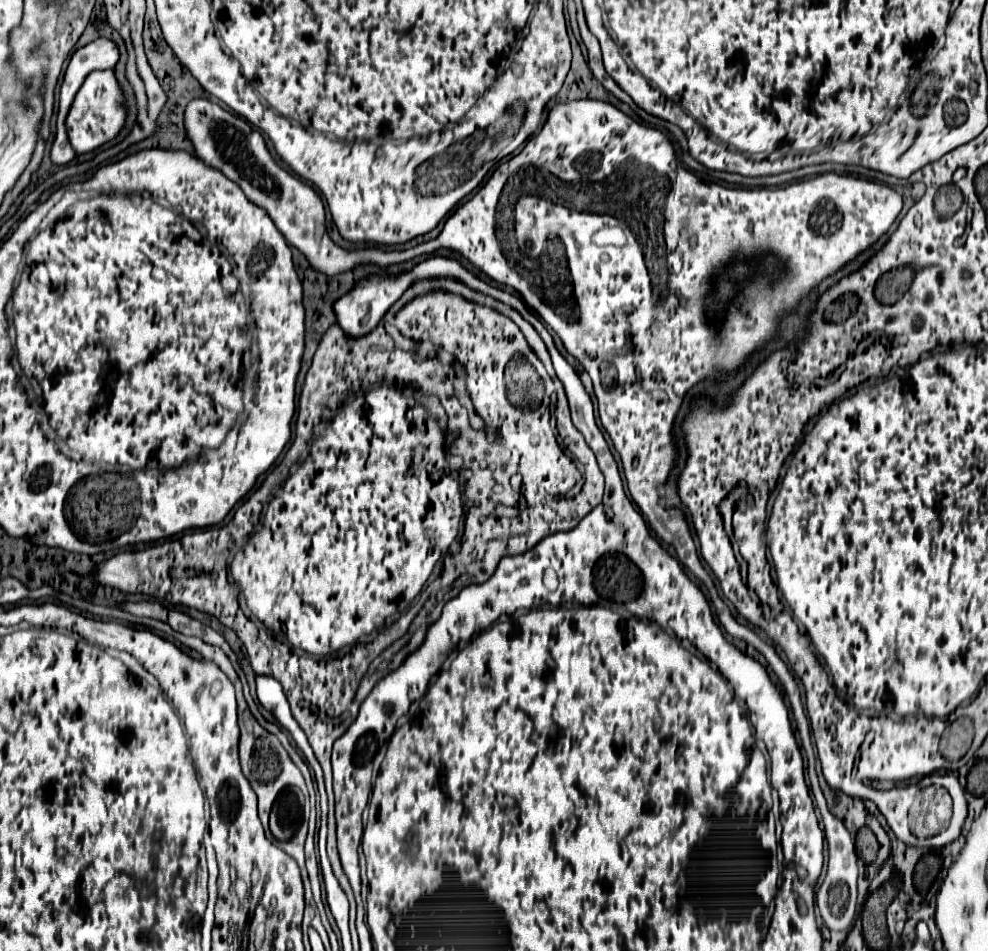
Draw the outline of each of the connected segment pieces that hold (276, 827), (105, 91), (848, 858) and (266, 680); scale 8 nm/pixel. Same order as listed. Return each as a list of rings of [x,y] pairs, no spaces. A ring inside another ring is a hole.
[[[249,710],[239,712],[239,726],[241,726],[241,742],[239,742],[241,768],[259,798],[259,818],[263,822],[265,836],[277,848],[281,848],[291,858],[295,858],[301,872],[305,874],[303,844],[309,824],[309,792],[305,780],[299,768],[289,758],[287,750],[277,740],[277,736],[273,736],[263,726],[259,726],[259,722],[253,718]]]
[[[101,70],[101,72],[91,72],[83,86],[79,88],[69,114],[65,118],[65,126],[67,126],[67,136],[71,146],[75,148],[77,154],[85,154],[91,152],[95,148],[99,148],[101,144],[113,140],[121,126],[125,122],[125,108],[121,104],[121,88],[115,80],[115,72],[113,70]]]
[[[813,780],[811,784],[817,808],[821,812],[821,820],[823,820],[823,830],[827,836],[827,844],[829,844],[829,866],[827,866],[827,876],[823,880],[823,886],[819,886],[817,890],[817,906],[821,912],[823,922],[827,924],[829,930],[847,930],[853,924],[855,918],[855,902],[857,902],[857,854],[855,854],[855,842],[851,840],[851,834],[847,832],[847,828],[843,826],[841,820],[837,820],[825,804],[823,792],[819,788],[819,784]]]
[[[255,676],[255,682],[257,682],[257,698],[259,698],[261,706],[263,706],[265,710],[269,710],[269,712],[279,720],[279,724],[281,724],[285,730],[289,730],[289,734],[293,736],[295,744],[297,744],[297,746],[301,748],[301,752],[305,754],[309,766],[315,770],[315,776],[321,778],[321,766],[319,766],[315,754],[313,754],[313,750],[311,750],[311,746],[309,746],[309,742],[307,742],[303,730],[297,726],[295,718],[291,716],[289,702],[287,702],[287,698],[285,698],[283,688],[279,686],[279,682],[277,682],[275,678],[271,678],[271,676]]]

